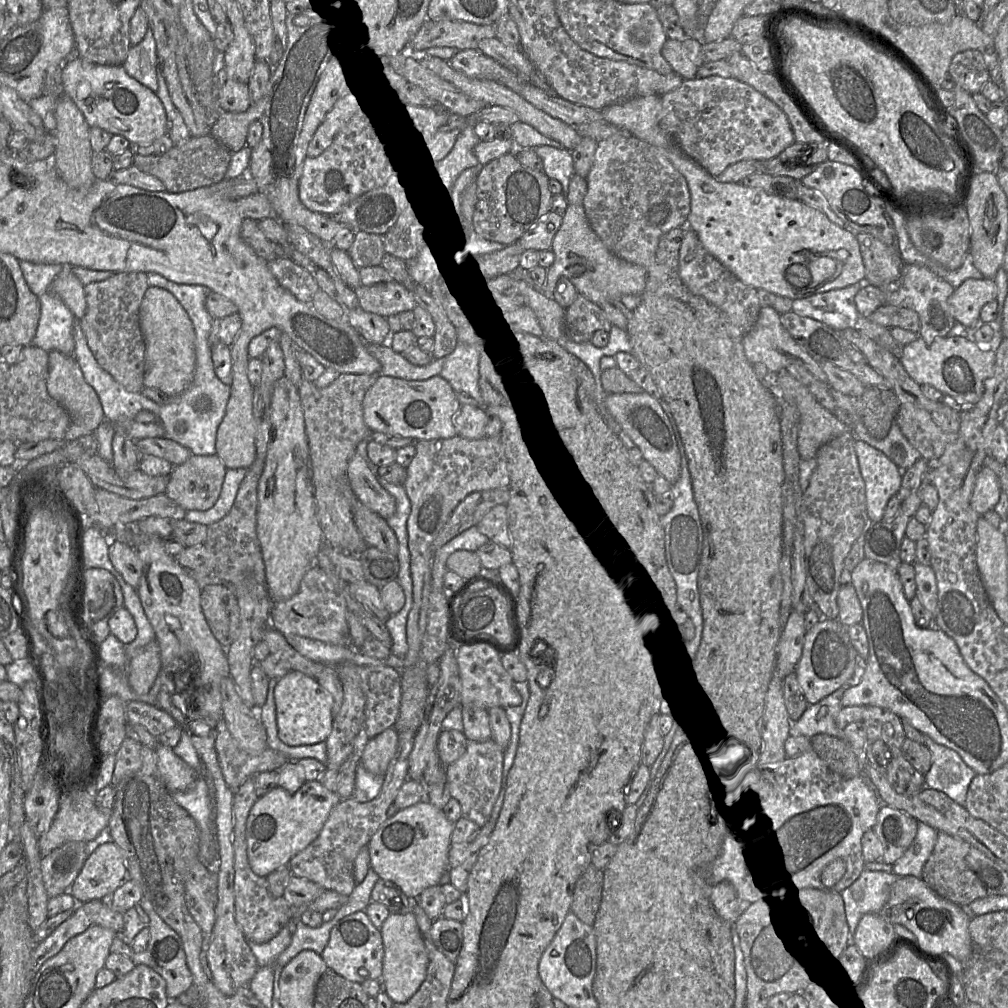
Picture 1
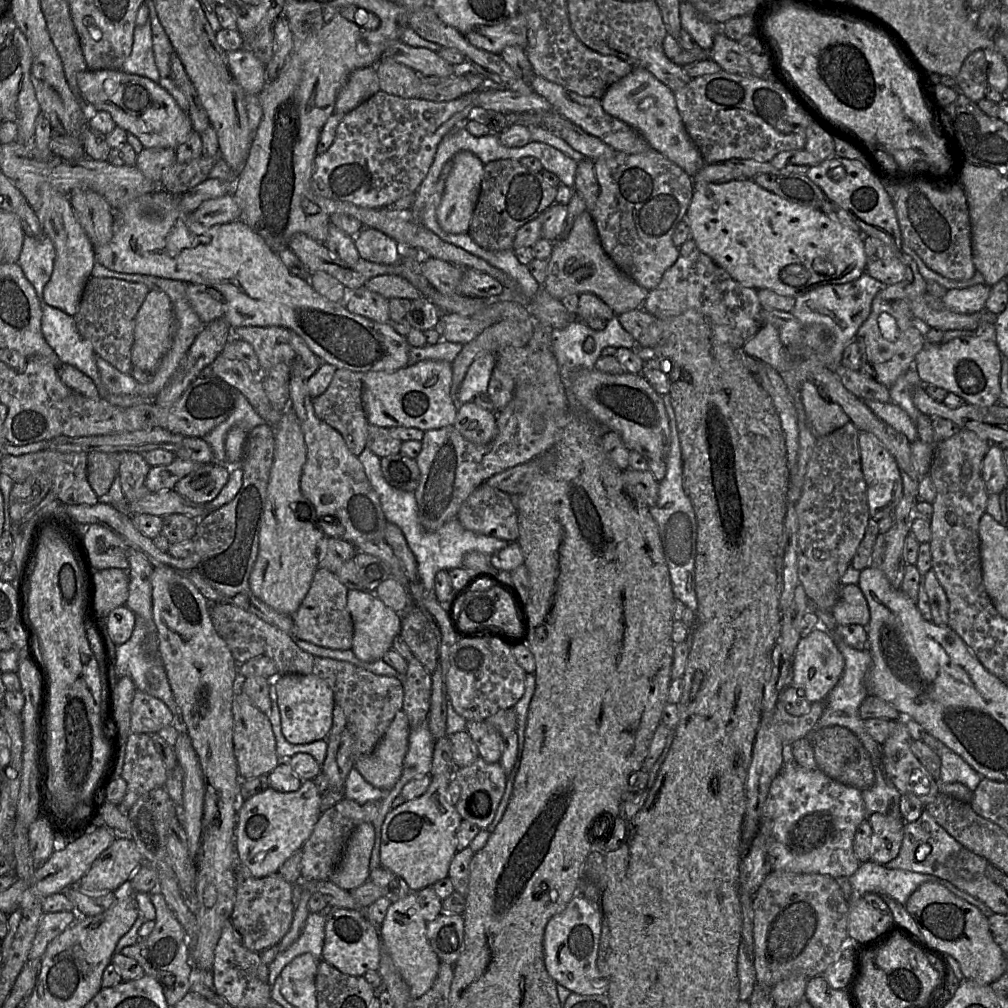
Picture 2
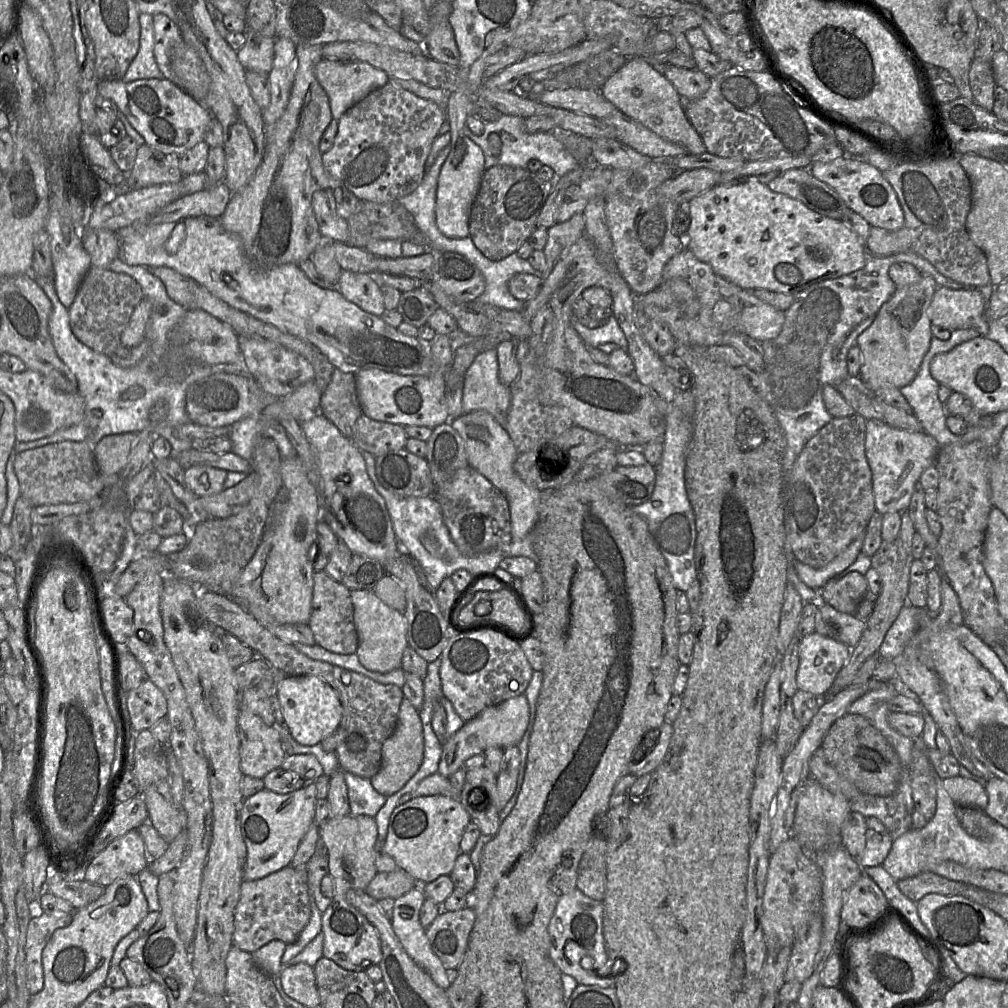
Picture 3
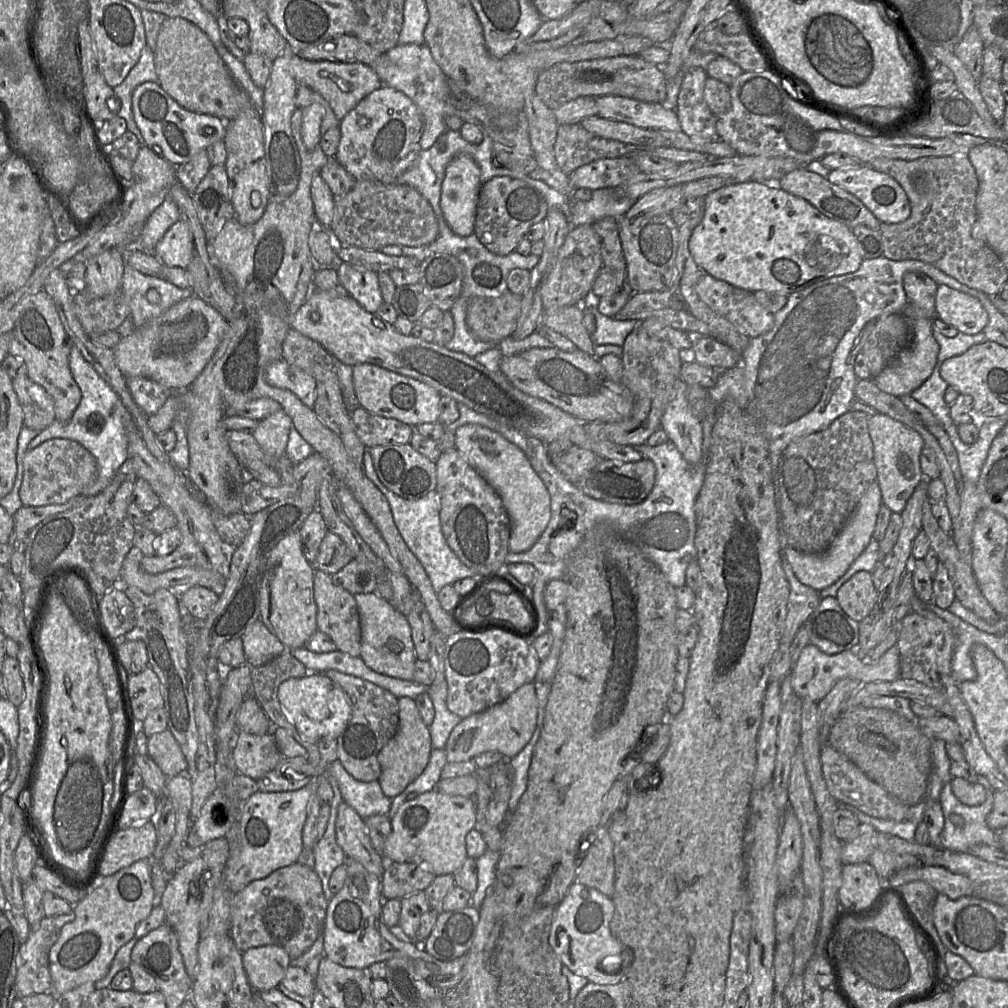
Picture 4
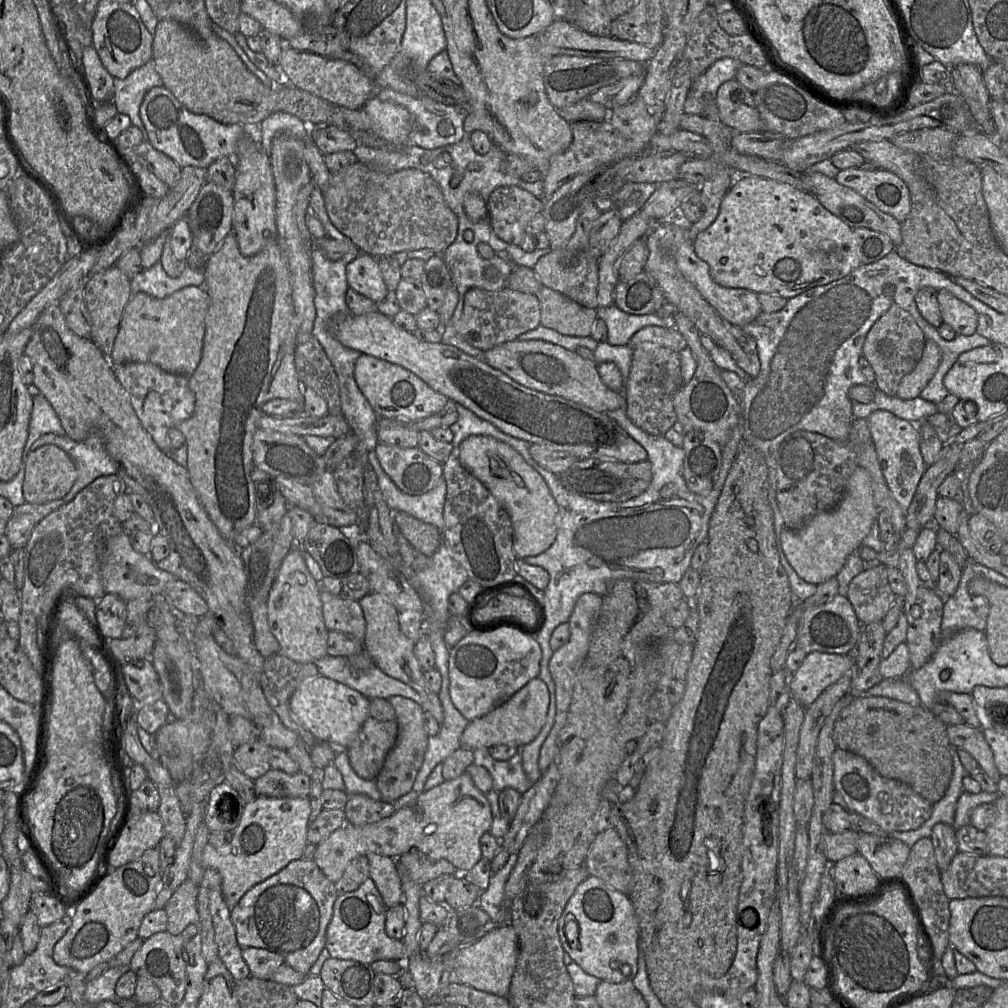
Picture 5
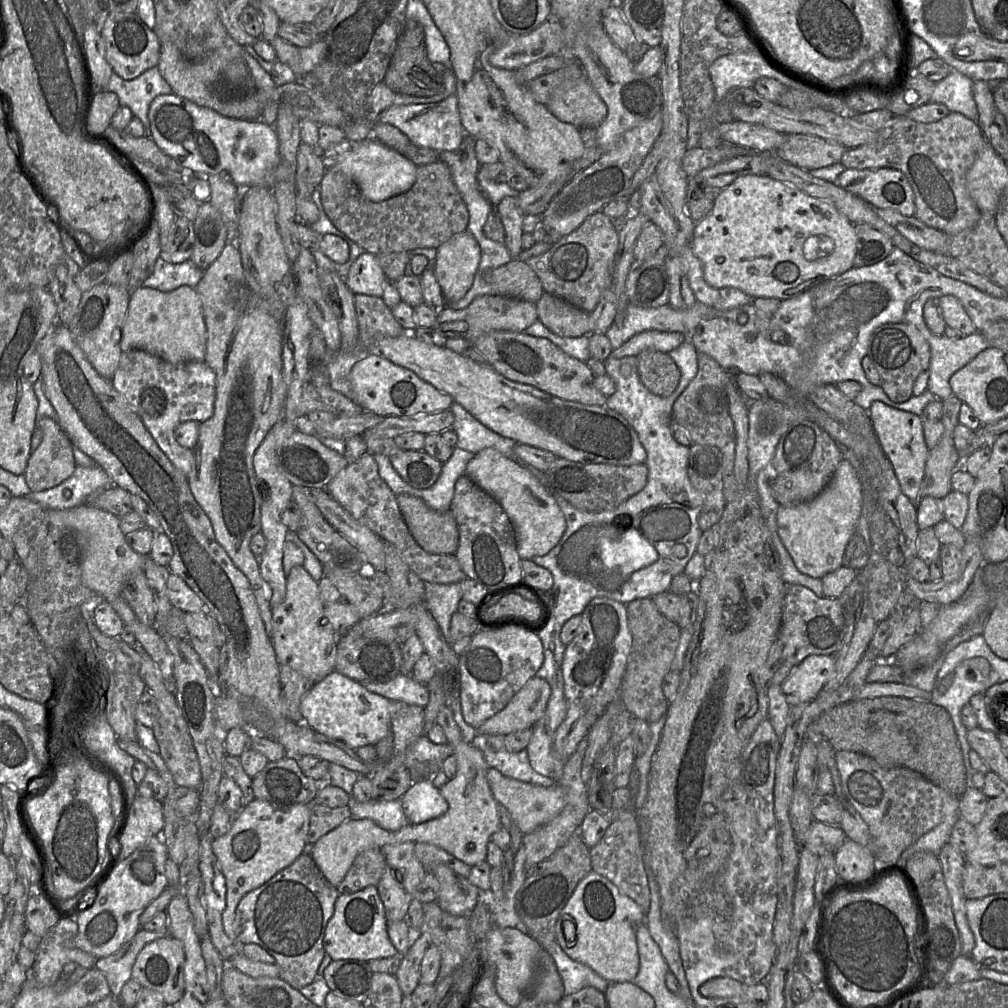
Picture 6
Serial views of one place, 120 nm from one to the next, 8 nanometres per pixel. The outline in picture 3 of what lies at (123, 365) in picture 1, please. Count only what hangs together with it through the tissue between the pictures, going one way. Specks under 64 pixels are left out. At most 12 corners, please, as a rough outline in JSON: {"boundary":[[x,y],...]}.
{"boundary":[[92,267],[68,309],[72,332],[109,355],[142,288]]}

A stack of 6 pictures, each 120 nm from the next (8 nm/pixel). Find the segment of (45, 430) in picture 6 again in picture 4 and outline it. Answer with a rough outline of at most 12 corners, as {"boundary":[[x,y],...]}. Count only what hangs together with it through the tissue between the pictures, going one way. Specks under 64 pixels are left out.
{"boundary":[[49,439],[25,453],[22,506],[63,504],[96,480],[83,445]]}

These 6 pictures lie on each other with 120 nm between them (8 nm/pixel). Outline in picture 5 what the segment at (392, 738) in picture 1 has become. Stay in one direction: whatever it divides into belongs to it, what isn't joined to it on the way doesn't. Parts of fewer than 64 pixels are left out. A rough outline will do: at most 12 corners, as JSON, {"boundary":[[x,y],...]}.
{"boundary":[[388,700],[398,737],[376,778],[382,801],[413,790],[429,735],[421,705]]}

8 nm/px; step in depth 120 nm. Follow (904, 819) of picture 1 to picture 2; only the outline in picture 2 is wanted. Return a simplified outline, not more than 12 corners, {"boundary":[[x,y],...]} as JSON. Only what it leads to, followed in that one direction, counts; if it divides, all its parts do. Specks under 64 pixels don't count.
{"boundary":[[877,812],[870,861],[885,865],[900,851],[905,821]]}

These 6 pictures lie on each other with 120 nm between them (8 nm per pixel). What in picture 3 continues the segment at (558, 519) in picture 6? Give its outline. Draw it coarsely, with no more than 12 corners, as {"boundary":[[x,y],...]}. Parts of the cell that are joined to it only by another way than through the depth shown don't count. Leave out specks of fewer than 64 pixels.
{"boundary":[[484,410],[449,420],[469,466],[506,497],[512,541],[539,517],[541,491],[513,470],[507,431]]}

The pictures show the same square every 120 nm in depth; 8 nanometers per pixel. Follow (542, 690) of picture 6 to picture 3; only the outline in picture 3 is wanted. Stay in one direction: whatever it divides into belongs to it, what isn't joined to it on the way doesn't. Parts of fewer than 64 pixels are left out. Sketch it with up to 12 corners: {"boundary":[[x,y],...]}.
{"boundary":[[525,694],[484,709],[445,741],[437,773],[449,778],[488,748],[517,746]]}

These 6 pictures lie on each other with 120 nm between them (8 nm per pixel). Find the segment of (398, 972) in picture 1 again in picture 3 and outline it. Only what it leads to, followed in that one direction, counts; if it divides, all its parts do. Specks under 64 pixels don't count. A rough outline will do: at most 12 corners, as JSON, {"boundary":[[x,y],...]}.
{"boundary":[[421,887],[397,898],[390,921],[409,957],[446,991],[457,977],[431,949]]}

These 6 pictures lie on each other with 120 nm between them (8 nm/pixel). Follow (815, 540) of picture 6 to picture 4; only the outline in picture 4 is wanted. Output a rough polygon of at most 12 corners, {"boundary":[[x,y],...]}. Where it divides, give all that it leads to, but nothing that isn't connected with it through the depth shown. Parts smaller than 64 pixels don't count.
{"boundary":[[877,480],[824,552],[783,549],[797,579],[818,593],[839,580],[871,541]]}

